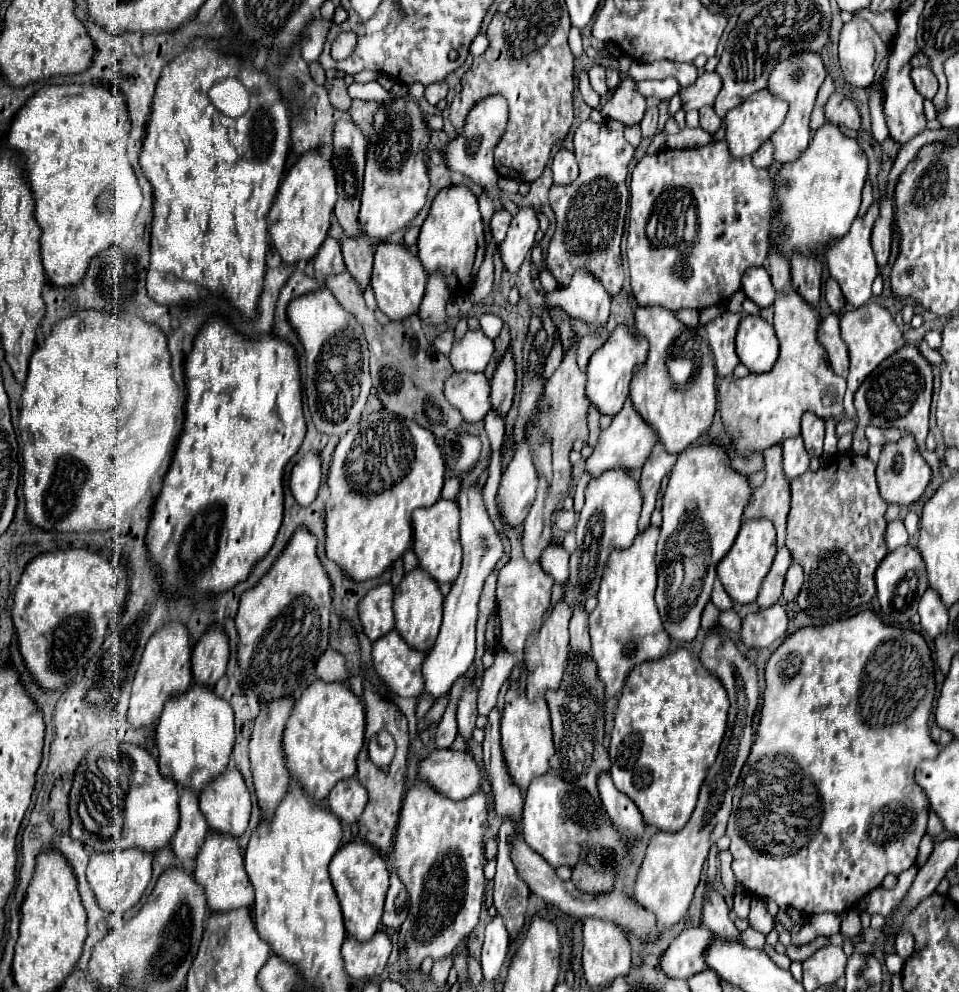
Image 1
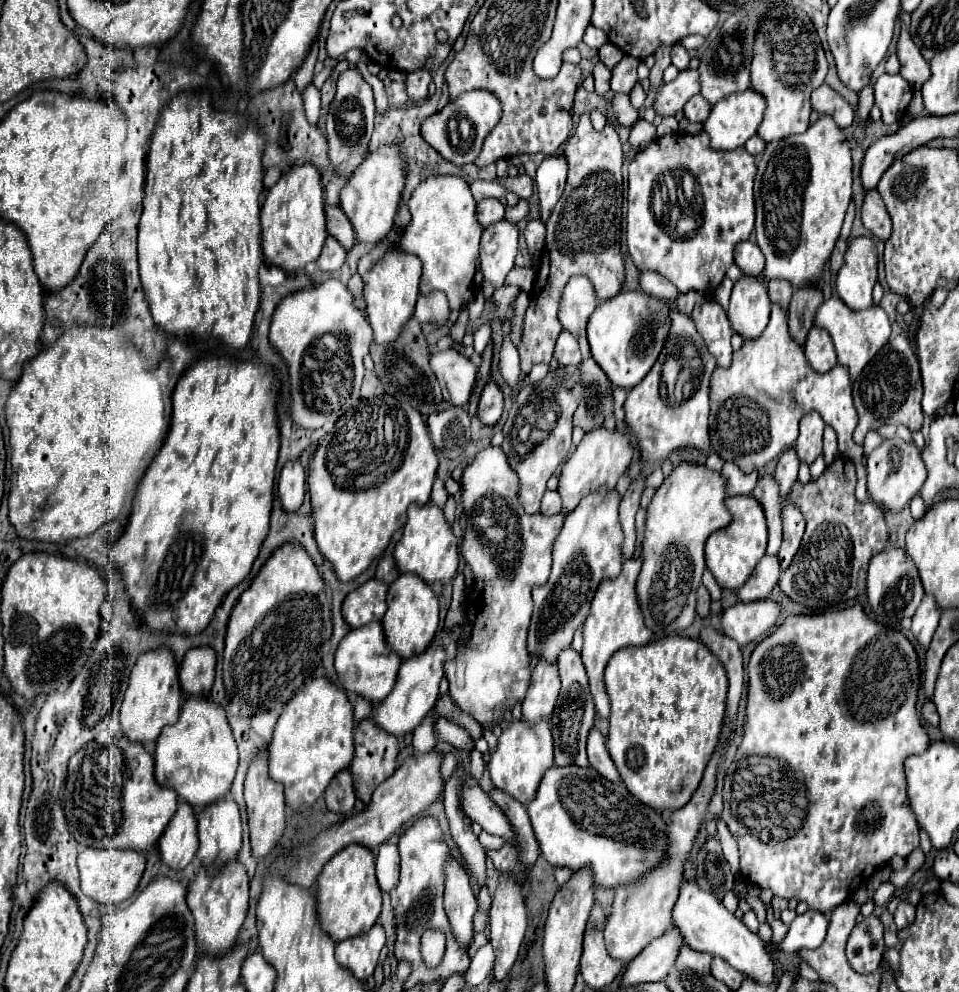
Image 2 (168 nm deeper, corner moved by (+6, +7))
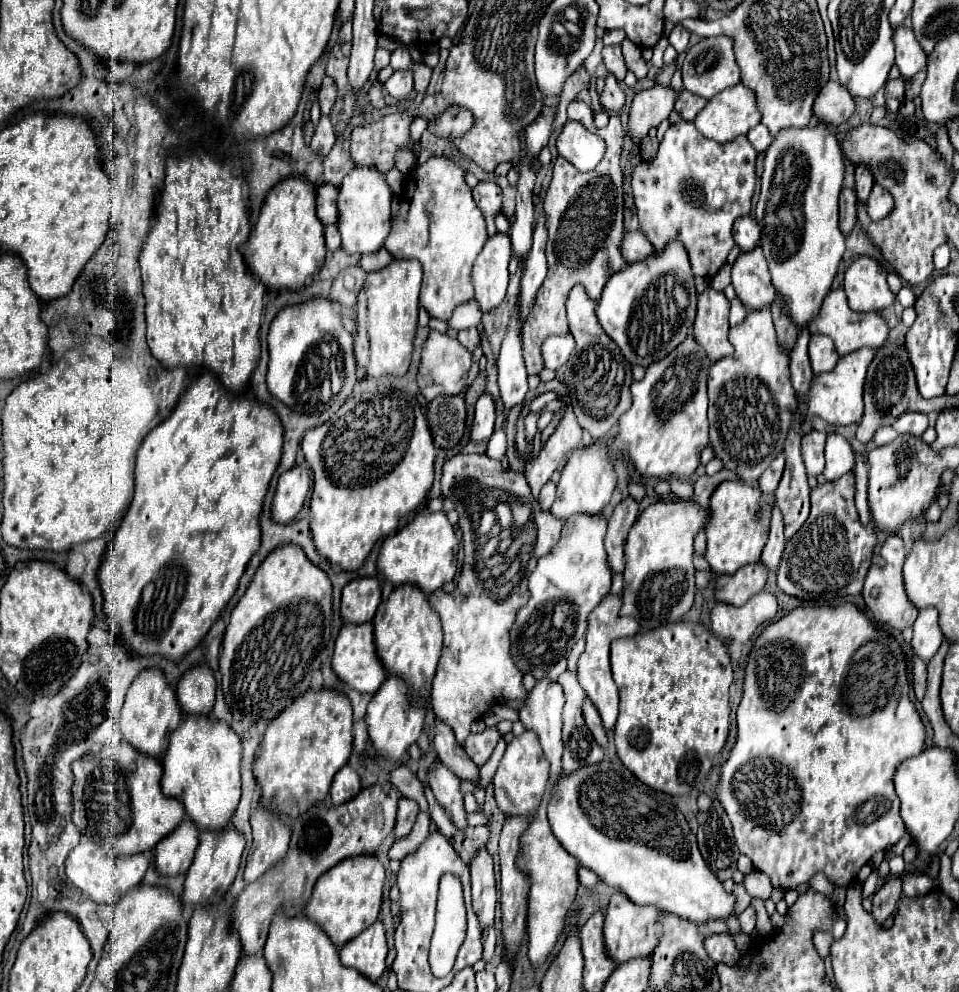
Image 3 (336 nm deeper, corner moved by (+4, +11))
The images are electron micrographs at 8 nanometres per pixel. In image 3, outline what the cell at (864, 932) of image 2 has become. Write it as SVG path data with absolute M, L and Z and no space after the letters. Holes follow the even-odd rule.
M887 877L887 881L881 885L881 889L873 895L873 917L883 925L885 917L897 911L901 899L901 879L899 877Z

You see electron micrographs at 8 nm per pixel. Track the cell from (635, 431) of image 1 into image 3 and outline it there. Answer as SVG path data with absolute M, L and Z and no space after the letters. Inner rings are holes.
M591 445L591 447L577 449L569 457L565 469L561 471L561 481L557 485L557 499L551 507L553 517L569 519L581 513L599 515L603 507L609 503L615 483L617 483L617 475L615 475L613 463L607 457L607 445Z

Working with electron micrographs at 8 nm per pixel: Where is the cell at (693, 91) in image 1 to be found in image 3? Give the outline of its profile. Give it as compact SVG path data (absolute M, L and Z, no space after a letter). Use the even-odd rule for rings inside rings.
M663 85L643 89L635 95L627 125L633 143L641 143L641 139L647 137L651 127L659 125L663 119L669 117L677 95L679 91L673 91L671 87L663 87Z

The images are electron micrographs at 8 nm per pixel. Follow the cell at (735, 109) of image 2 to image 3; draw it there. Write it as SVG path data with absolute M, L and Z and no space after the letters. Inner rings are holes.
M741 83L723 89L707 101L693 123L707 139L717 143L733 141L735 137L749 133L749 129L759 123L755 95Z

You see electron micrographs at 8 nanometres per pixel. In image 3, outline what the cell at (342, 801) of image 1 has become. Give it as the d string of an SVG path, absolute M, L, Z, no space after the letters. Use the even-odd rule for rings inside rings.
M345 765L345 767L335 775L333 785L331 785L333 805L343 805L345 801L351 801L359 791L361 791L359 775L357 775L349 765Z

